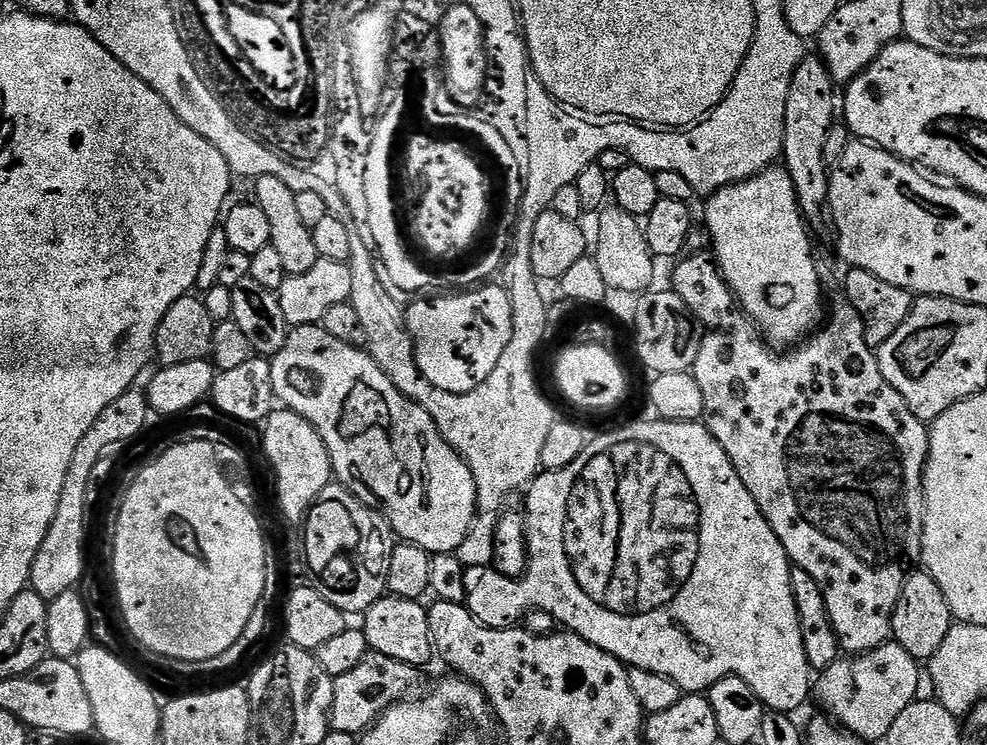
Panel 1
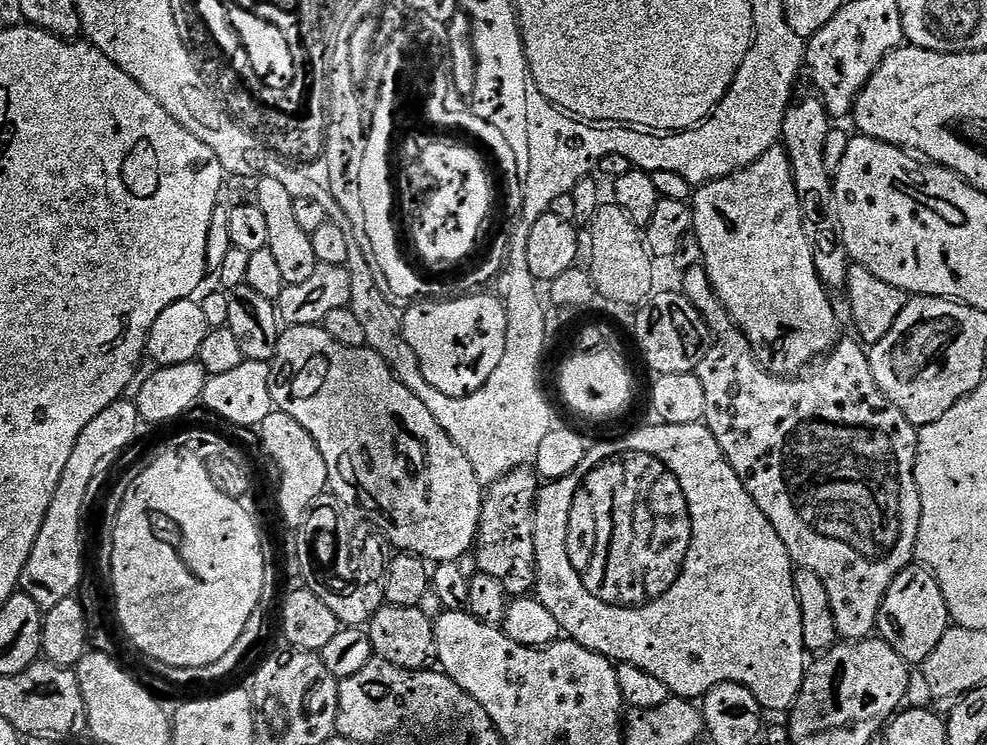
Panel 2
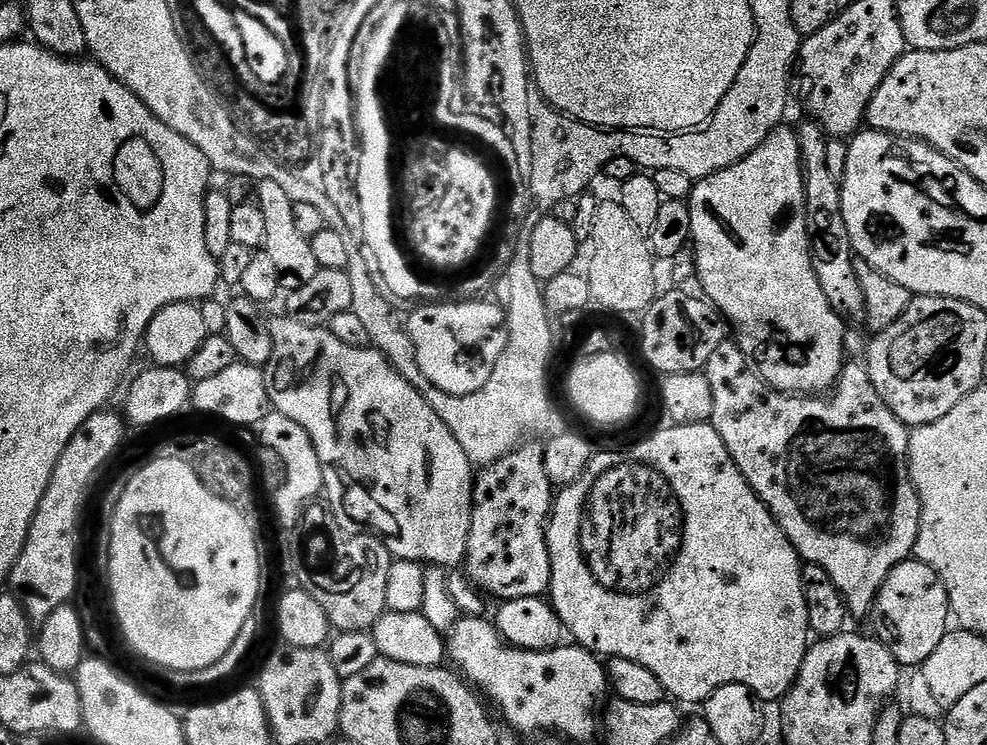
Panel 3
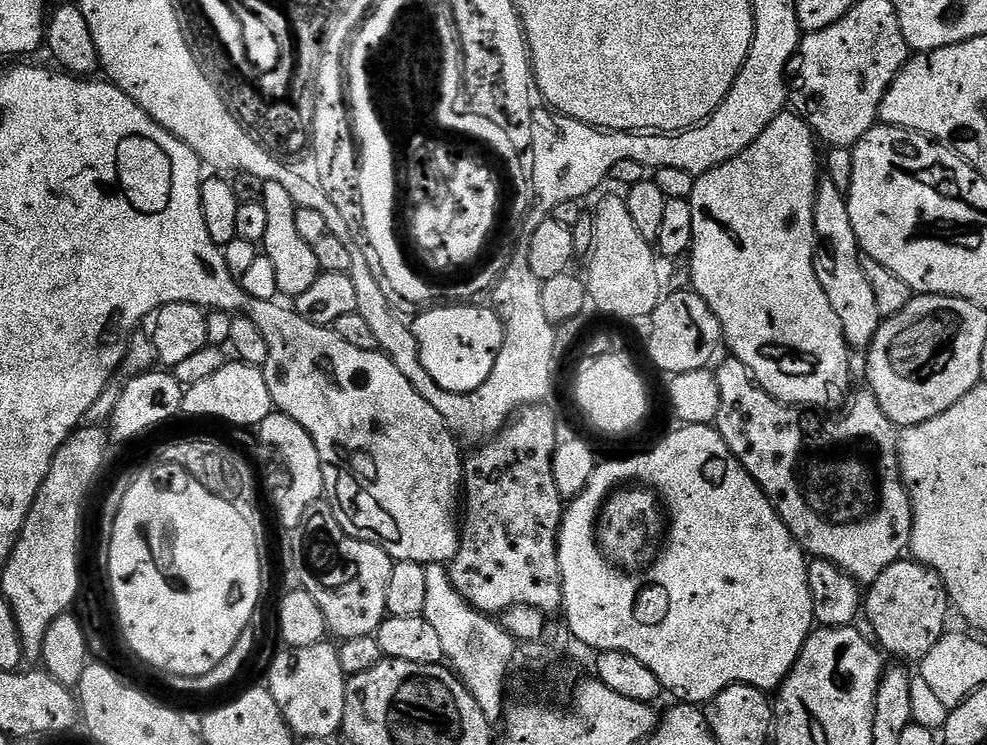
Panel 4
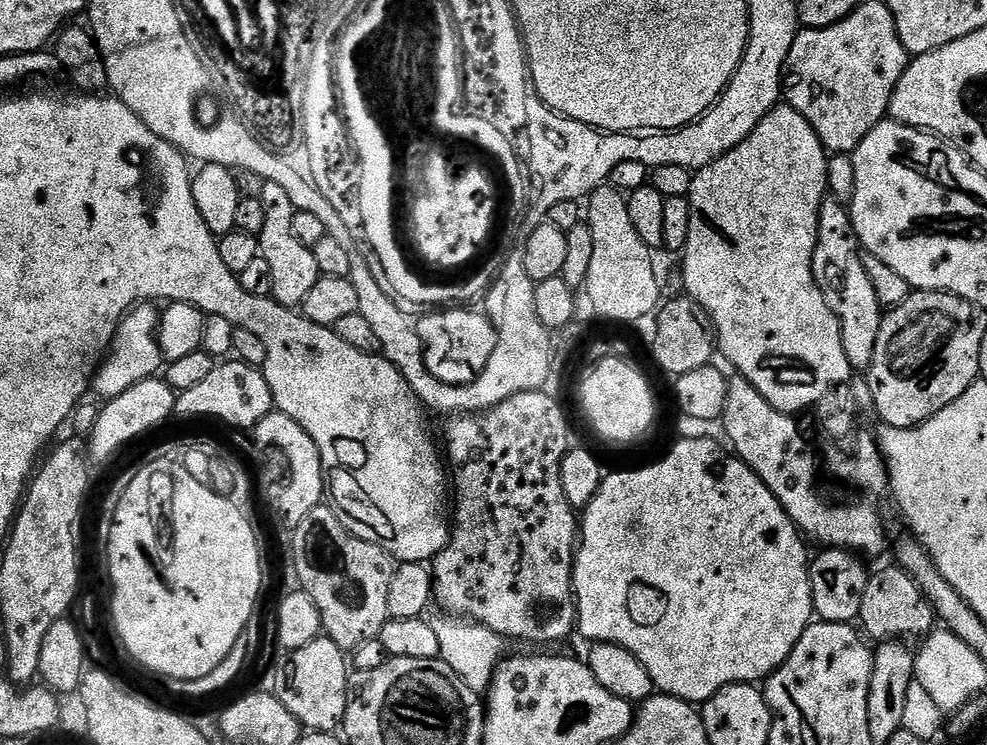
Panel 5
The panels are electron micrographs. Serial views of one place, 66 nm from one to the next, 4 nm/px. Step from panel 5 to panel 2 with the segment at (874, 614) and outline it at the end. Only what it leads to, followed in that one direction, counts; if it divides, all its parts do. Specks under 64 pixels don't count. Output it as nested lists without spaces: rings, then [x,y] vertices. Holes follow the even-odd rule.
[[[910,566],[894,578],[890,590],[878,612],[876,632],[879,639],[887,642],[909,666],[923,665],[930,654],[934,654],[942,634],[950,627],[950,617],[942,586],[938,586],[936,576],[923,566]]]

